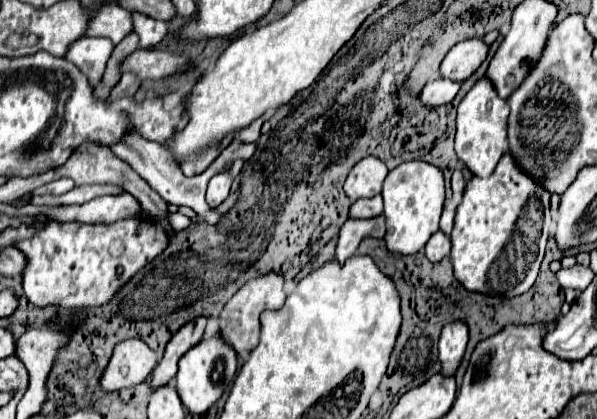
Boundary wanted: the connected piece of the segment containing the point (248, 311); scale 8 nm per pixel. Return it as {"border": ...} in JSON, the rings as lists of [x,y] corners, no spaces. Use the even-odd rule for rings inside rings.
{"border":[[[269,272],[263,276],[257,276],[249,280],[245,286],[241,286],[235,296],[225,304],[221,316],[219,316],[219,328],[221,334],[225,334],[225,340],[233,344],[237,354],[245,354],[247,350],[253,350],[259,342],[261,334],[261,322],[259,316],[263,310],[277,310],[285,302],[285,290],[283,290],[283,276],[277,272]]]}

